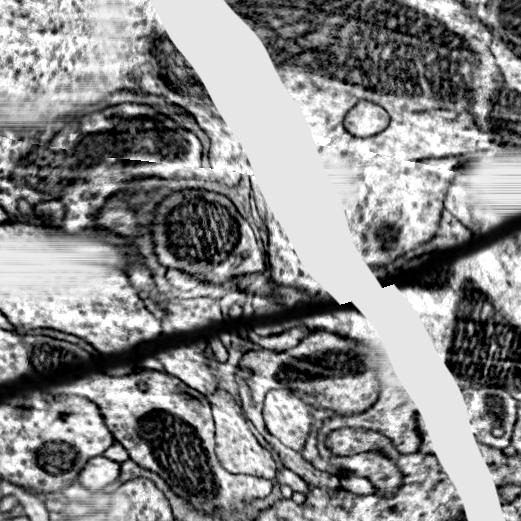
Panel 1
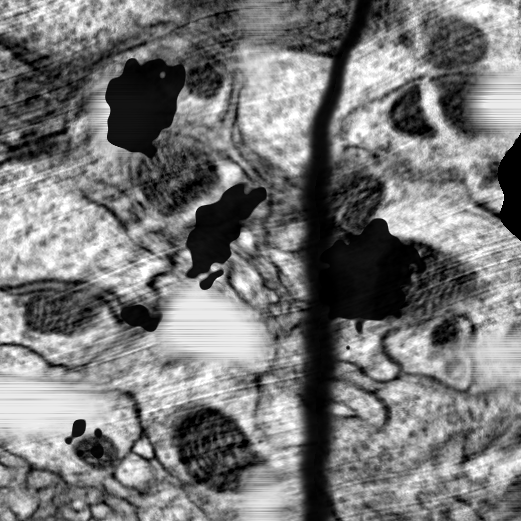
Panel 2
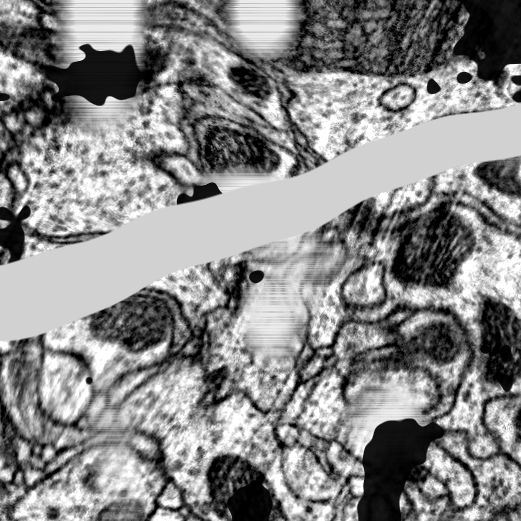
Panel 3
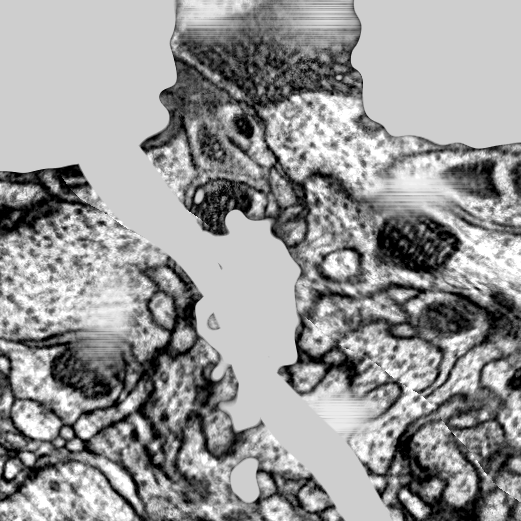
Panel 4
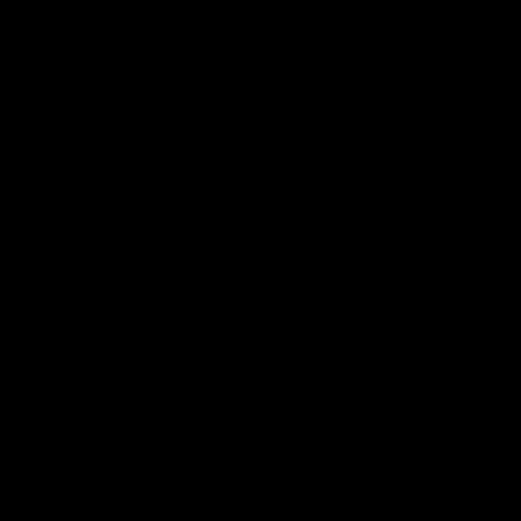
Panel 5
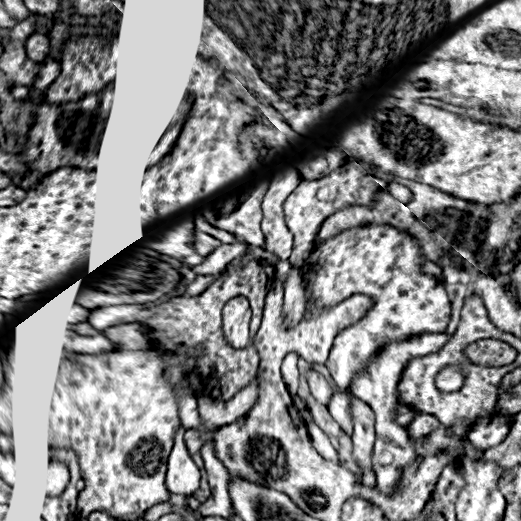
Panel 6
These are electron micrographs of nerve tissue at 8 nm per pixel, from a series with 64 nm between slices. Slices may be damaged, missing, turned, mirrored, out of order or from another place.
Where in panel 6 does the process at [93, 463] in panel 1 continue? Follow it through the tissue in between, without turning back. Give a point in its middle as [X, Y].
[182, 477]

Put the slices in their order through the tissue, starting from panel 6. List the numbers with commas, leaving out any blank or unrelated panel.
6, 4, 3, 2, 1

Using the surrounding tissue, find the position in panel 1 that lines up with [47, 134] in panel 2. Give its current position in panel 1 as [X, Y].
[38, 202]

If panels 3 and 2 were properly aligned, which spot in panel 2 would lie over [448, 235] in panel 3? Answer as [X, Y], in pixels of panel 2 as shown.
[357, 191]

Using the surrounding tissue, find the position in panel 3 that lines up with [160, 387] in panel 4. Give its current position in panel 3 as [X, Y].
[210, 346]

